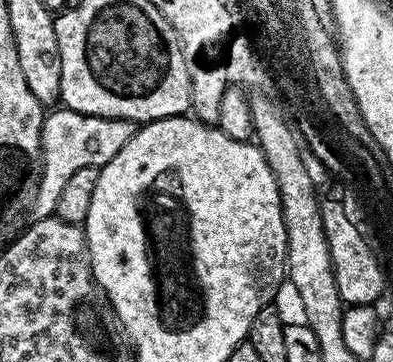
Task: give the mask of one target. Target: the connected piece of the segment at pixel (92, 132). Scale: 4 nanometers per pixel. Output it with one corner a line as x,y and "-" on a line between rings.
65,108
51,109
42,120
42,179
36,192
33,217
51,217
58,209
58,193
64,184
68,184
72,172
89,166
106,166
108,160
112,160
128,140
132,140
135,129
135,123
122,118
88,116

